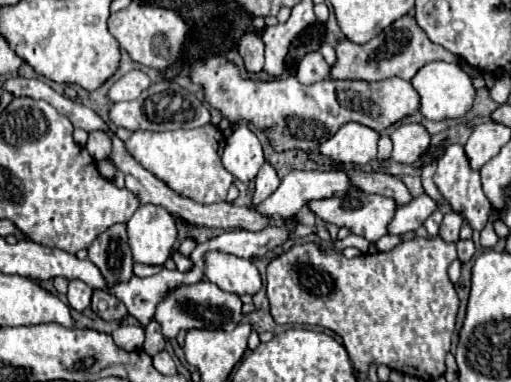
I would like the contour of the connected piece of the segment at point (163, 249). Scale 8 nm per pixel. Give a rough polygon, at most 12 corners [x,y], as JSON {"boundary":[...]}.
{"boundary":[[161,206],[127,222],[133,260],[161,266],[177,222]]}

